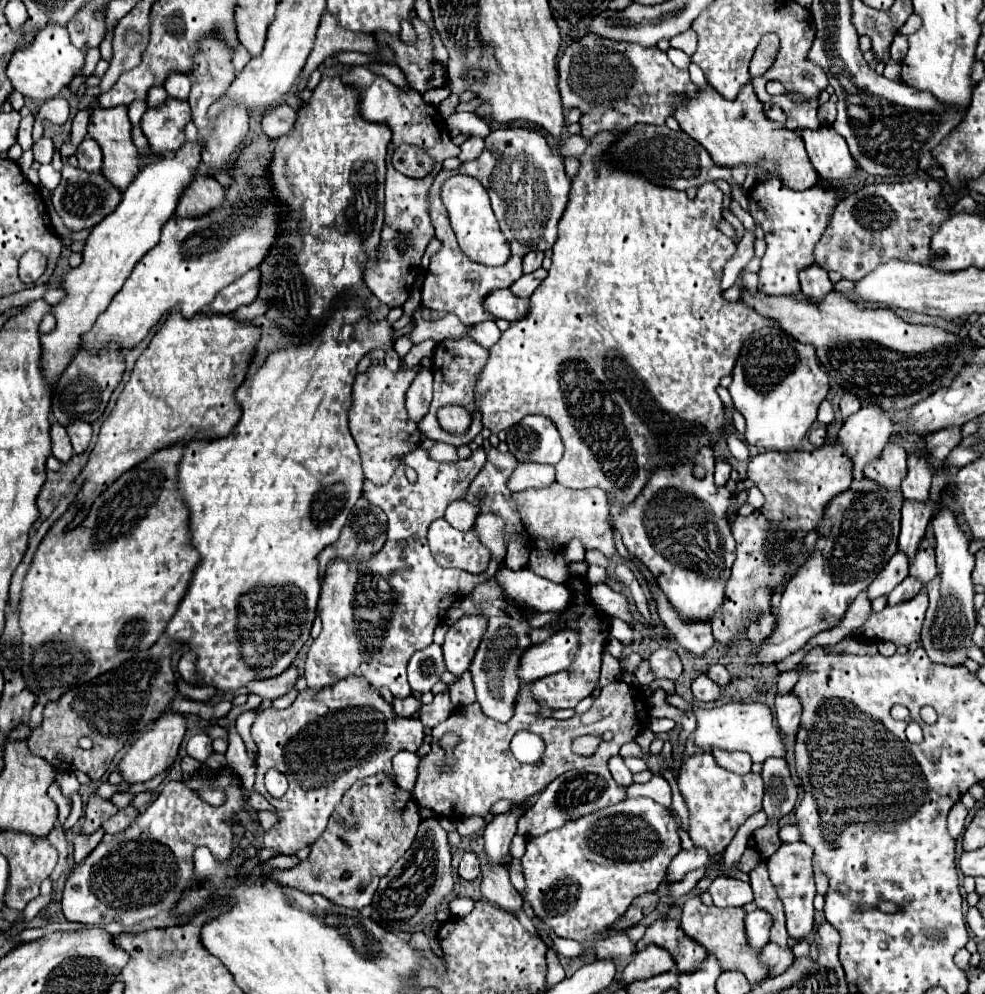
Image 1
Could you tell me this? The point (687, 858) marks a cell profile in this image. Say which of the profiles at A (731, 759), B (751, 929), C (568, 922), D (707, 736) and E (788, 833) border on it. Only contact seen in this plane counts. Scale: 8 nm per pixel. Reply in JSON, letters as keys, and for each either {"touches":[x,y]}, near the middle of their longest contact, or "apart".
{"A":"apart","B":"apart","C":{"touches":[669,865]},"D":"apart","E":"apart"}

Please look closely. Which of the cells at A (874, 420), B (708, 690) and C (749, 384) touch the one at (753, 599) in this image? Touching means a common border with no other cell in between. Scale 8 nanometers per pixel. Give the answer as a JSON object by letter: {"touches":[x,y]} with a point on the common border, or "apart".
{"A":{"touches":[847,456]},"B":"apart","C":{"touches":[780,452]}}

